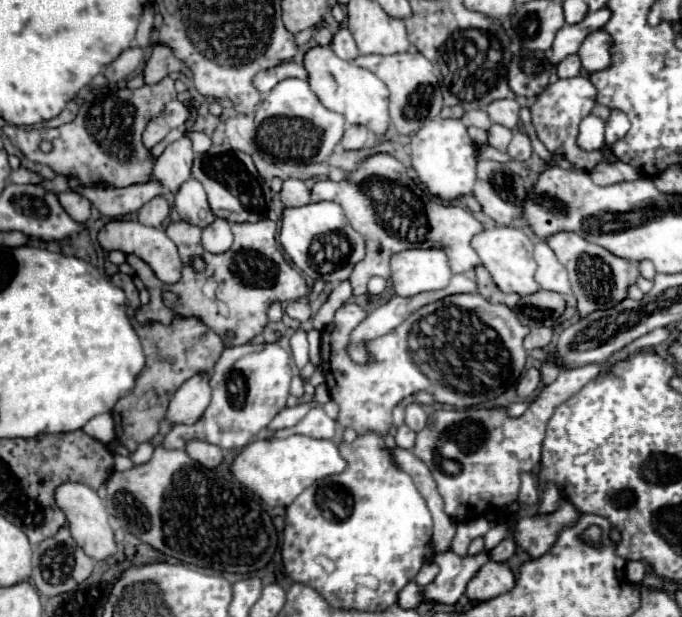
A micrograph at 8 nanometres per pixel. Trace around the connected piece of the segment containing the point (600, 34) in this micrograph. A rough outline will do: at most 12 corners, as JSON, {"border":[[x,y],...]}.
{"border":[[603,30],[585,36],[577,56],[587,72],[611,62],[611,38]]}

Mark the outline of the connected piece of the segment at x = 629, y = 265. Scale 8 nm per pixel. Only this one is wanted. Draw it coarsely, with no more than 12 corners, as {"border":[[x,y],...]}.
{"border":[[575,232],[547,244],[567,268],[579,318],[625,300],[635,262]]}

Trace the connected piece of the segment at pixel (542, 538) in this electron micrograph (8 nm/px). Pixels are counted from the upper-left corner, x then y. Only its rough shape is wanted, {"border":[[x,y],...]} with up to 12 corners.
{"border":[[565,500],[555,514],[517,520],[513,540],[529,556],[543,556],[579,512]]}

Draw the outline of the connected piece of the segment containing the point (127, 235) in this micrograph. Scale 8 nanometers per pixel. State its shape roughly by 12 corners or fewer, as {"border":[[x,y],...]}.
{"border":[[111,220],[97,240],[107,252],[137,254],[165,284],[181,278],[165,230]]}

